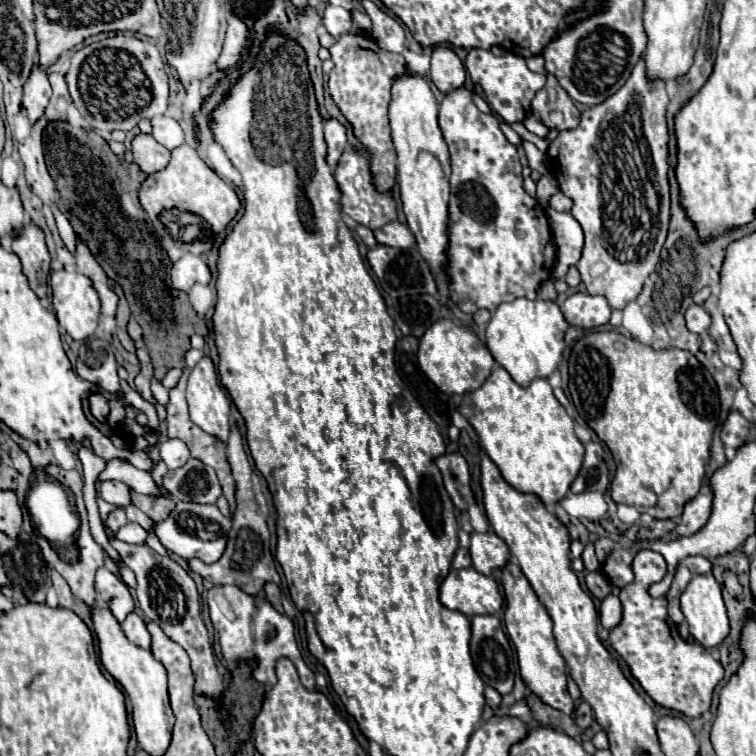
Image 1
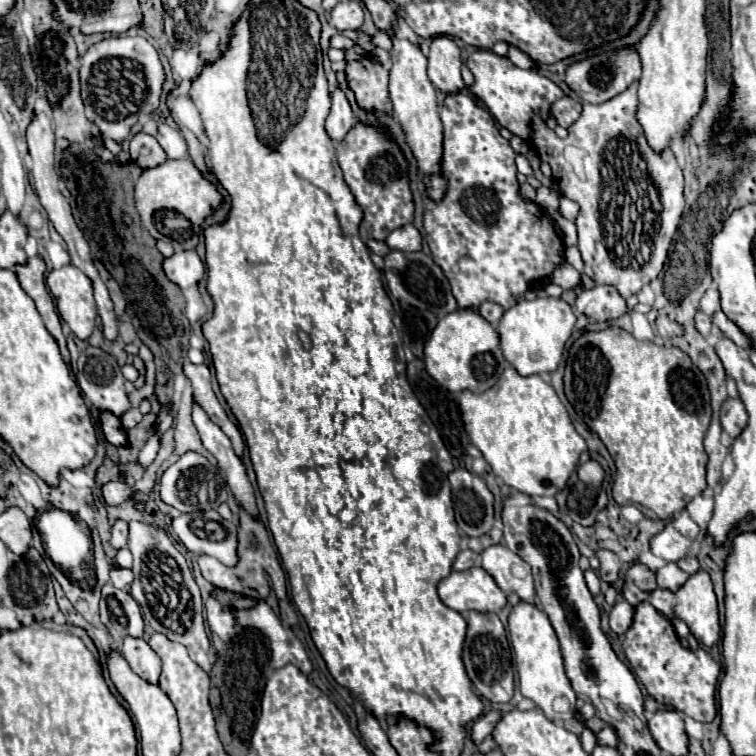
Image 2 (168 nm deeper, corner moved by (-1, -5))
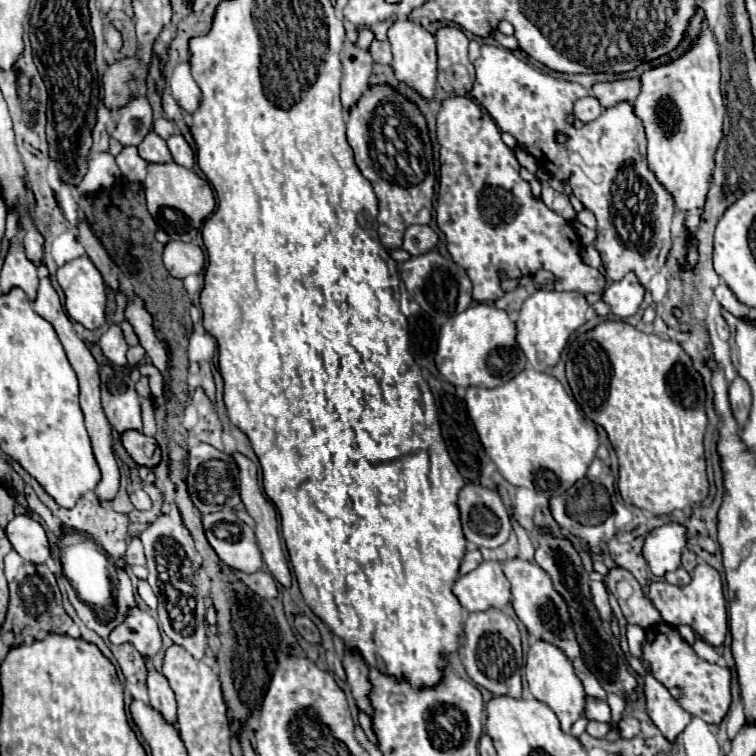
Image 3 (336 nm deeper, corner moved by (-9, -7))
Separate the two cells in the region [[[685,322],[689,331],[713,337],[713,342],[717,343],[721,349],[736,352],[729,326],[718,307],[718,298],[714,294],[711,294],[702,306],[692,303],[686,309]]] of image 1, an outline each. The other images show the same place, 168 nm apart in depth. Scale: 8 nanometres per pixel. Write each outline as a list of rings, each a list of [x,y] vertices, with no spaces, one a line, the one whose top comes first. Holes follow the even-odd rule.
[[[711,294],[702,306],[711,317],[711,324],[707,335],[713,337],[713,342],[717,343],[721,349],[736,352],[736,346],[731,337],[729,326],[725,321],[723,312],[720,310],[720,307],[718,307],[717,296]]]
[[[692,303],[685,312],[686,327],[695,334],[707,335],[711,324],[711,317],[704,307]]]

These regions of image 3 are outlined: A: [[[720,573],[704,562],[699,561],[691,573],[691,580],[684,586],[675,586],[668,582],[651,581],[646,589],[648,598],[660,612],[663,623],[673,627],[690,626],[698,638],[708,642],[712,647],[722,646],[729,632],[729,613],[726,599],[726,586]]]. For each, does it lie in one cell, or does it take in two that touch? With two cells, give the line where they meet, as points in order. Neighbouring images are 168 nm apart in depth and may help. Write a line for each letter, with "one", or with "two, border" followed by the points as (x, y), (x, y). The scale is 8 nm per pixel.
A: one

